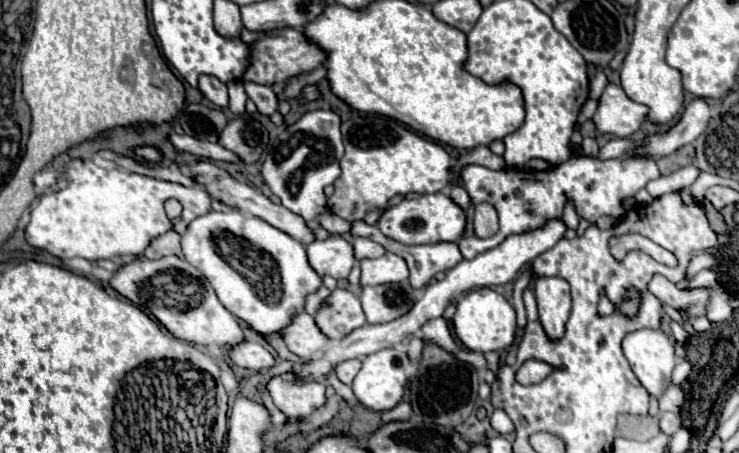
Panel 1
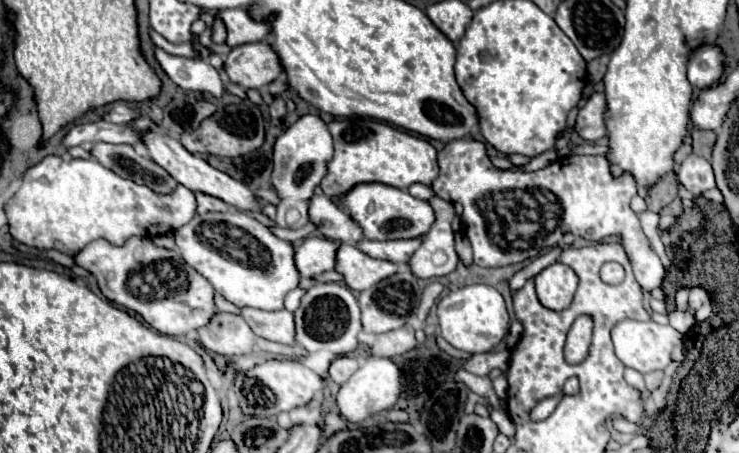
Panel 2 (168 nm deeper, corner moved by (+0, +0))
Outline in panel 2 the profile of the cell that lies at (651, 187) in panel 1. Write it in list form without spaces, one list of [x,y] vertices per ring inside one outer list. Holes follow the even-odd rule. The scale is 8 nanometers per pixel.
[[[689,155],[677,169],[677,177],[693,195],[703,195],[707,189],[713,189],[713,169],[699,155]]]

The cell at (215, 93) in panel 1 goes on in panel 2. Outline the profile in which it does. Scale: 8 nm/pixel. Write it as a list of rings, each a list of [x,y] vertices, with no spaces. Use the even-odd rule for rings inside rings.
[[[161,47],[155,49],[155,59],[163,67],[163,71],[169,75],[173,83],[177,83],[185,91],[207,91],[215,97],[223,95],[223,83],[219,71],[201,59],[187,59],[187,57],[175,57],[163,51]]]

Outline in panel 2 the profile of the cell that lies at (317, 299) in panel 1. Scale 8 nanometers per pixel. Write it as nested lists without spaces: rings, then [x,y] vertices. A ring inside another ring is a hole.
[[[297,287],[297,289],[289,291],[287,297],[285,297],[285,309],[287,309],[287,311],[295,311],[295,309],[299,307],[301,295],[305,295],[305,289],[299,289],[299,287]]]

